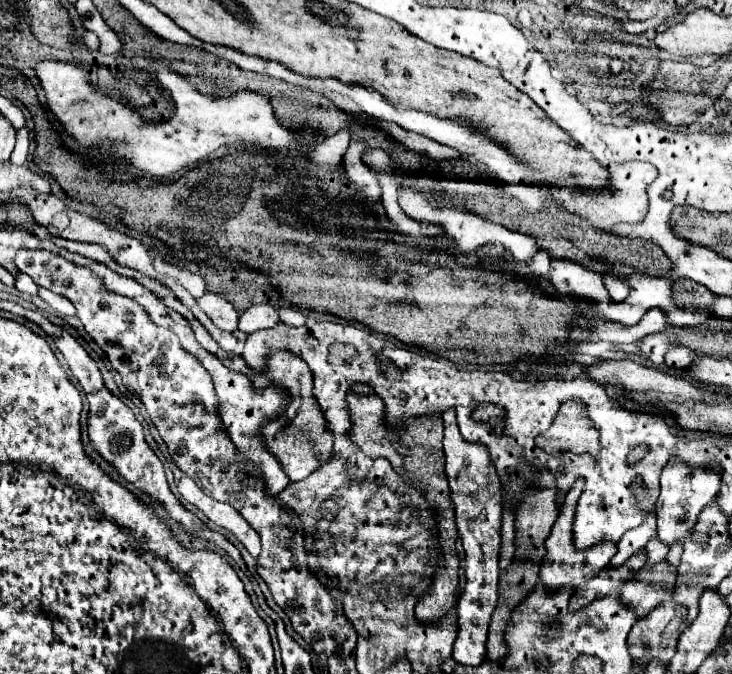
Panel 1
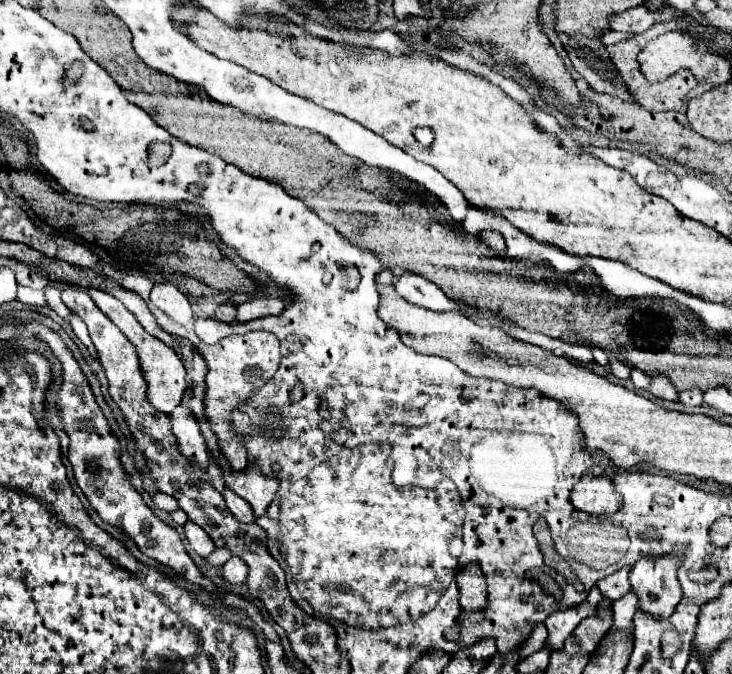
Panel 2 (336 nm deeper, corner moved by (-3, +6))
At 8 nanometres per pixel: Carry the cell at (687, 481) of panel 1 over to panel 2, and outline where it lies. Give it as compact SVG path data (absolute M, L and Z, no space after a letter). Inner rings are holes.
M679 557L637 561L629 571L631 591L639 597L639 609L653 617L671 617L681 601L677 579Z

